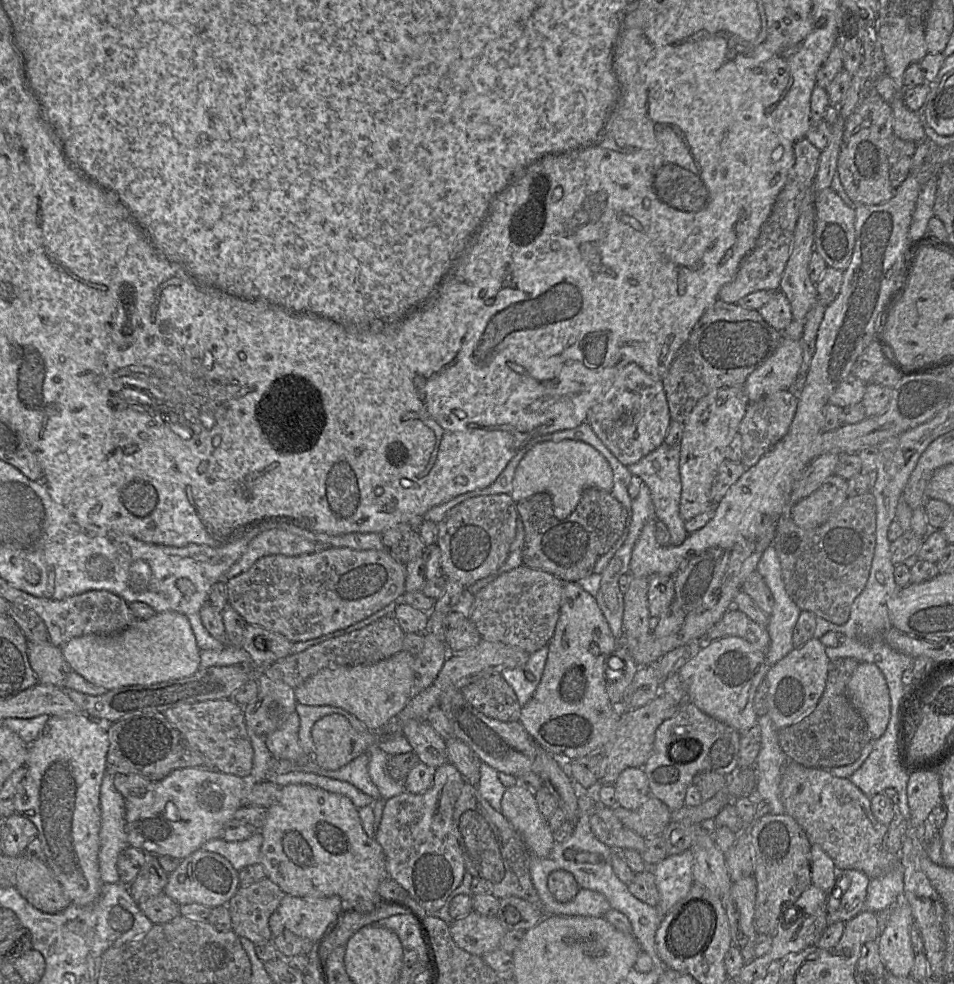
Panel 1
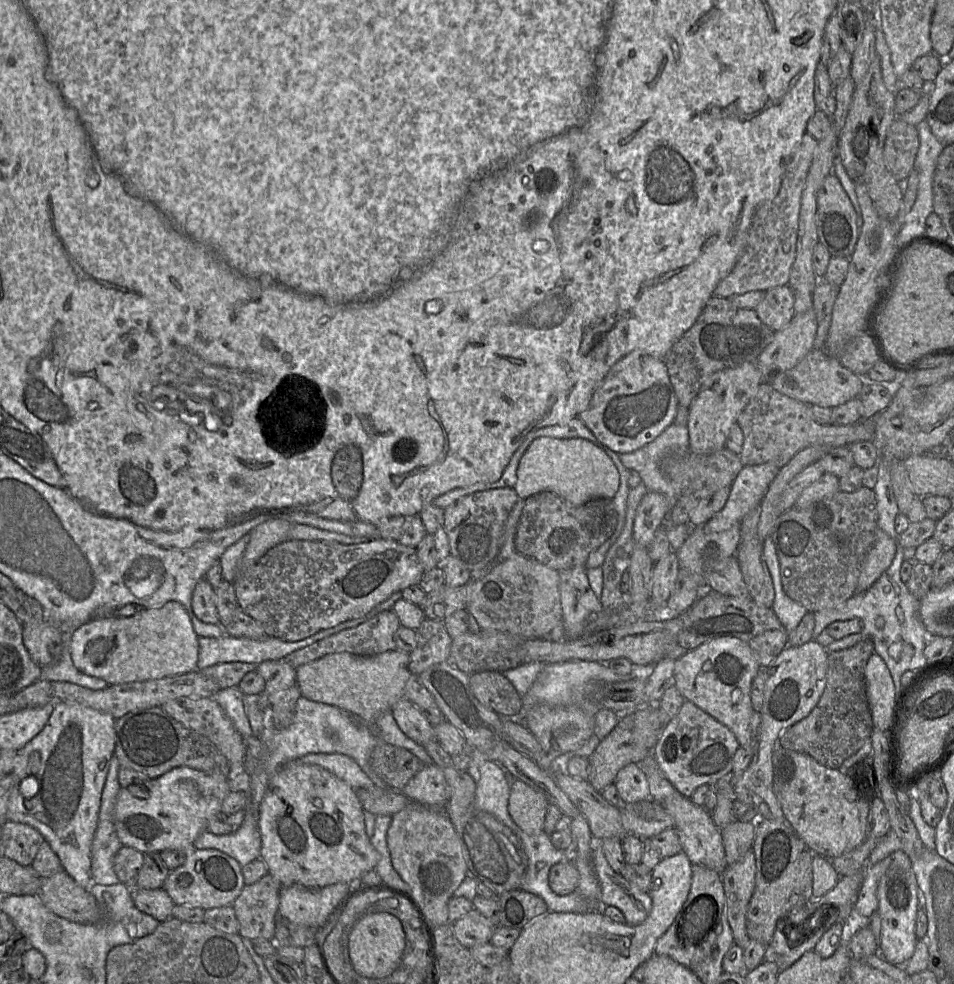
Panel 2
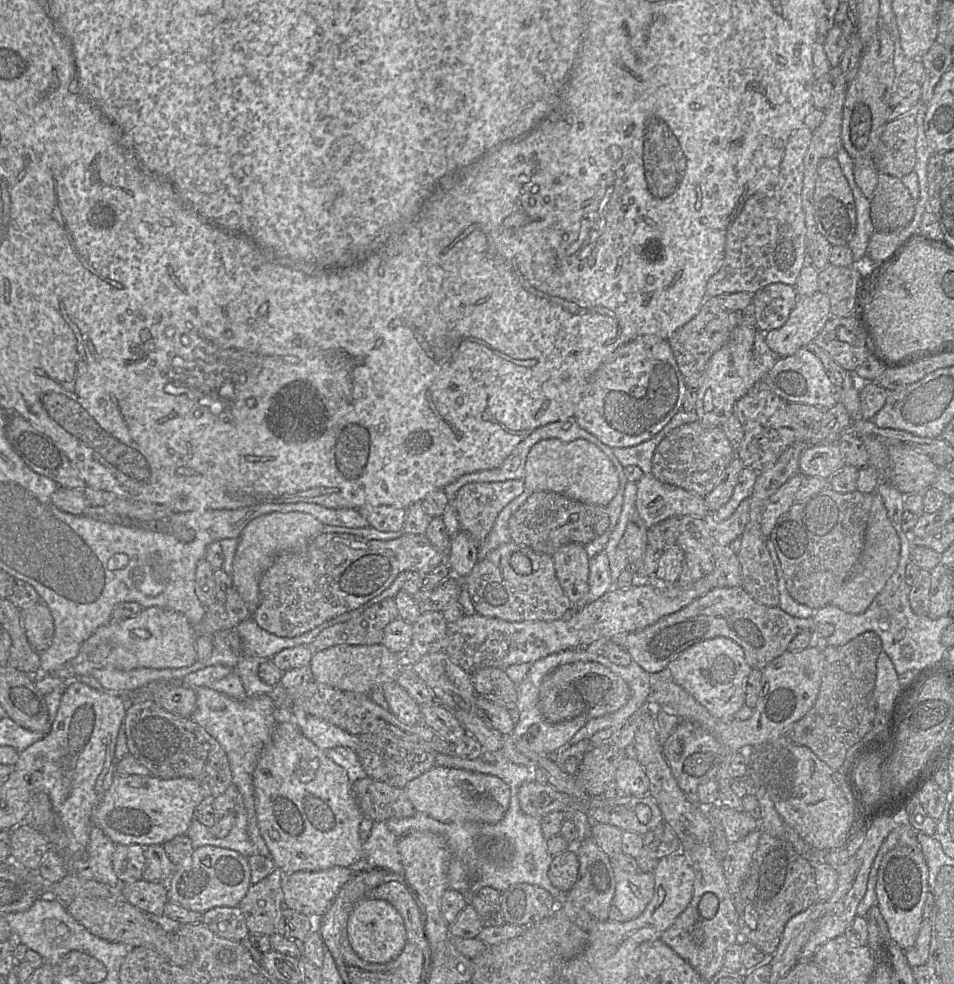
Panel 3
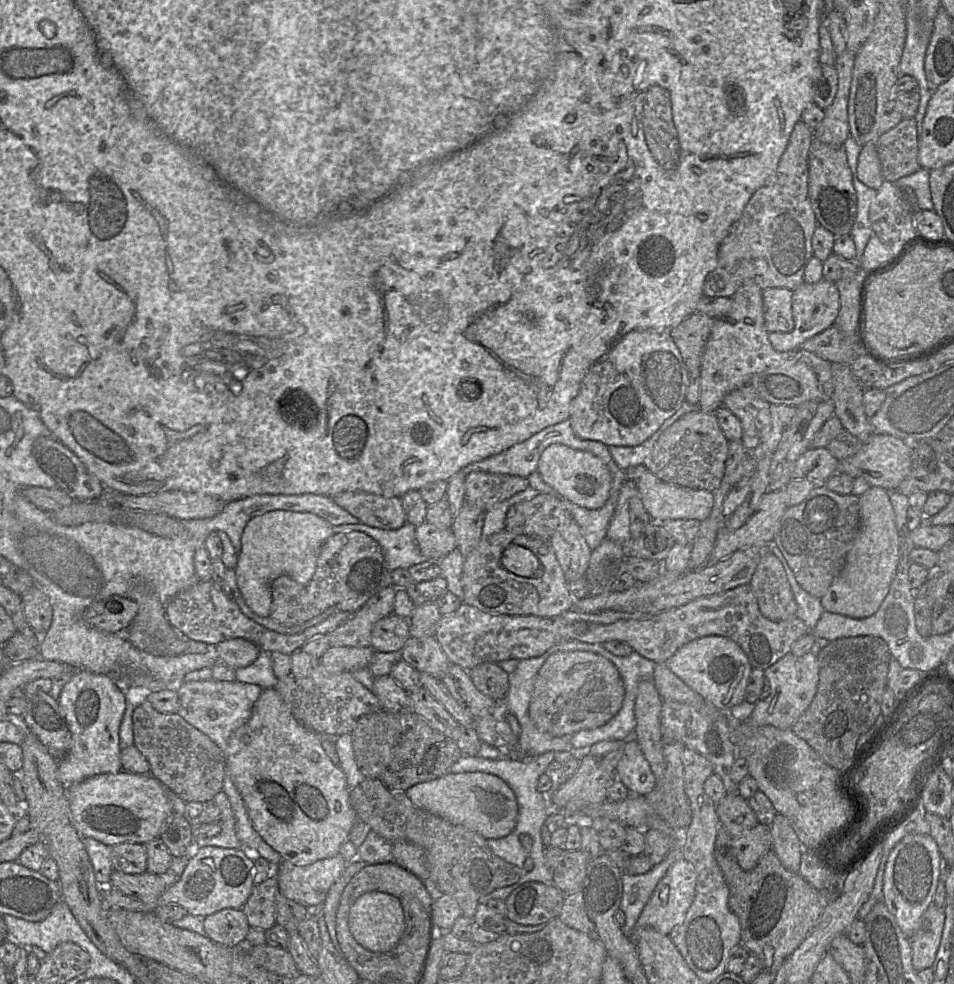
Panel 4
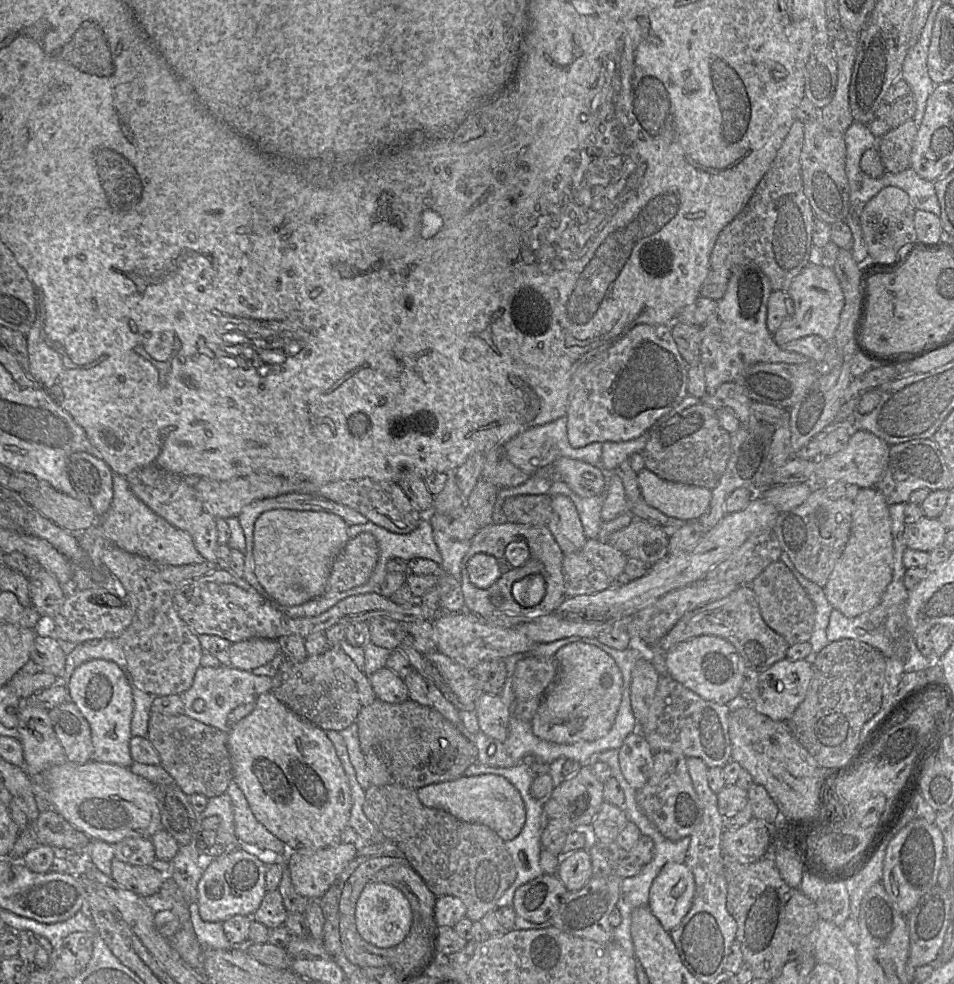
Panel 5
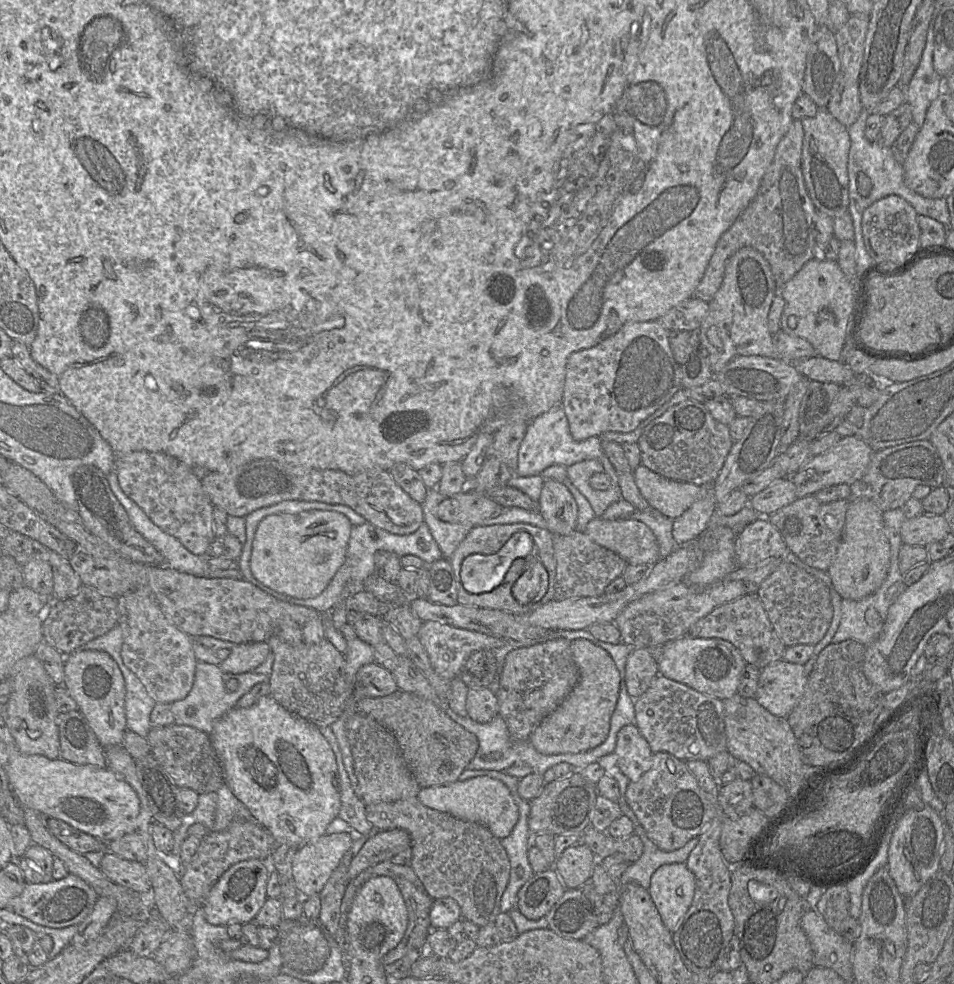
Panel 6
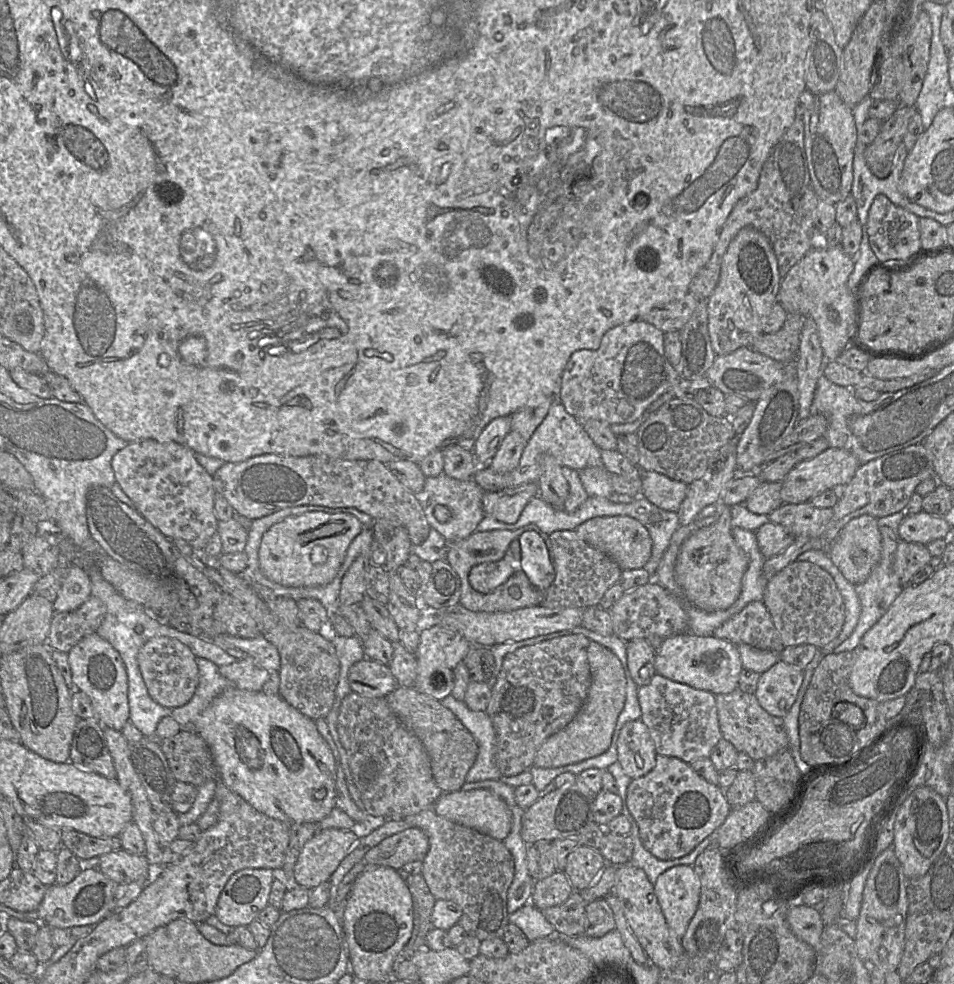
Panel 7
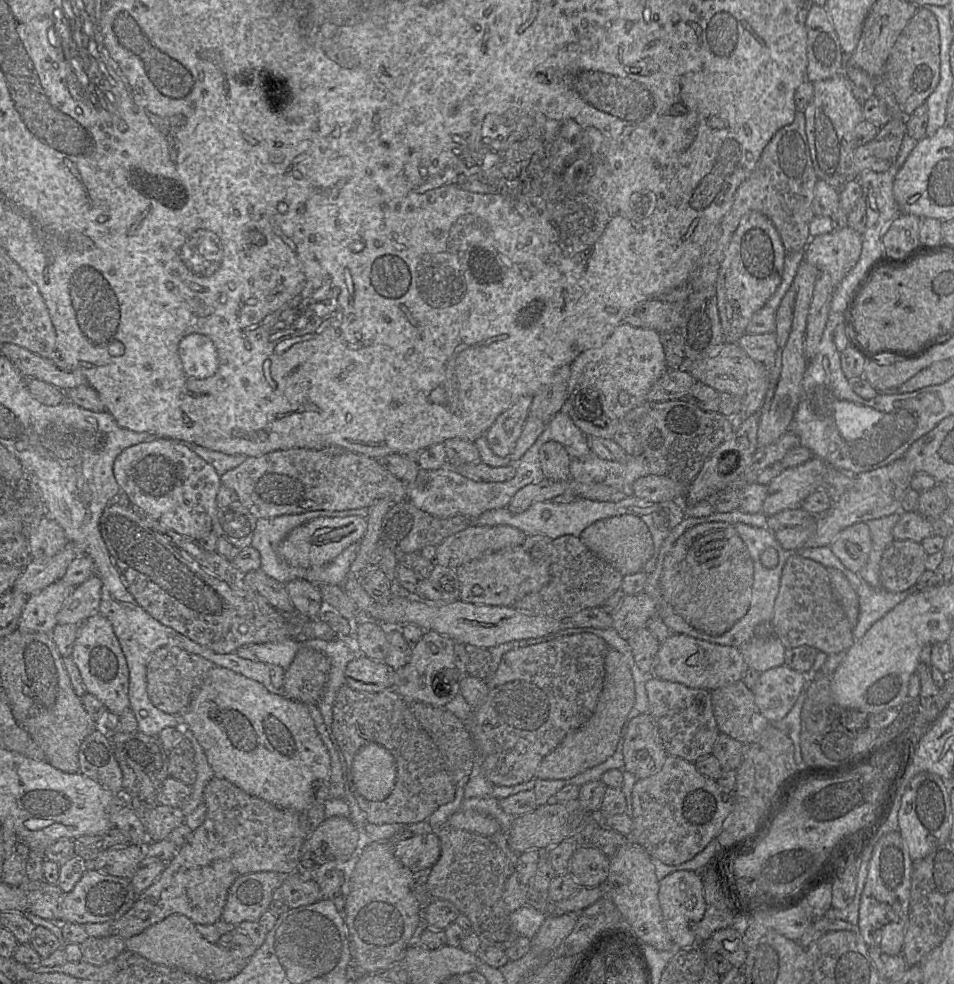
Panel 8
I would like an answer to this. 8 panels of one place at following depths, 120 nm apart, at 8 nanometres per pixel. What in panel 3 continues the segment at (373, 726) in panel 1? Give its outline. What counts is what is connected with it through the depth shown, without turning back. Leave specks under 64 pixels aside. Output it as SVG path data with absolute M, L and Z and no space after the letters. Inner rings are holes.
M336 645L315 653L309 667L312 679L345 691L370 694L386 682L396 681L401 670L407 666L402 656L387 647L377 645Z

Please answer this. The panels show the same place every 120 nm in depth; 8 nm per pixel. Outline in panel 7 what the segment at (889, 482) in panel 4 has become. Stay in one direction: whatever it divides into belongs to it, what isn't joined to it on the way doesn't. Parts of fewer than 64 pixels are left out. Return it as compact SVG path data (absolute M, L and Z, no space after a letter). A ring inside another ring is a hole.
M829 447L816 457L799 462L781 482L783 504L799 504L810 501L826 490L833 490L837 485L847 485L860 466L857 458L849 451Z

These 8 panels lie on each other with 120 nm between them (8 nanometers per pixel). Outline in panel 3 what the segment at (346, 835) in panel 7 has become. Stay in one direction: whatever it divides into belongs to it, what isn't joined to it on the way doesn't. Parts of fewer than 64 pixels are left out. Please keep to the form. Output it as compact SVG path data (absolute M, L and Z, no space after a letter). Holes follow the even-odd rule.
M342 866L284 875L281 881L283 906L319 920L352 876L353 872Z

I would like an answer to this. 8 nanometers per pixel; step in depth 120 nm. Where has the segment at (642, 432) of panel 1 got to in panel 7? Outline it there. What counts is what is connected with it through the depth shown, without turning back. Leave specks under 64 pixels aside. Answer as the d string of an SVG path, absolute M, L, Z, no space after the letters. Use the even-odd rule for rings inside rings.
M640 319L610 329L597 350L581 349L569 358L559 392L559 400L579 424L589 420L605 421L610 425L631 423L637 420L647 407L669 391L679 378L678 368L670 364L664 351L664 332Z

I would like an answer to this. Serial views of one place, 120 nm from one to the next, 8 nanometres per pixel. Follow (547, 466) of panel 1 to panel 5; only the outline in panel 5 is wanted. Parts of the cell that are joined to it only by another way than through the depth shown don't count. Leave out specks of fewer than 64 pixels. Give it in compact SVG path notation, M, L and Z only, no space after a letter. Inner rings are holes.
M560 457L552 463L557 478L564 482L575 494L583 498L600 495L605 486L603 470L580 460Z

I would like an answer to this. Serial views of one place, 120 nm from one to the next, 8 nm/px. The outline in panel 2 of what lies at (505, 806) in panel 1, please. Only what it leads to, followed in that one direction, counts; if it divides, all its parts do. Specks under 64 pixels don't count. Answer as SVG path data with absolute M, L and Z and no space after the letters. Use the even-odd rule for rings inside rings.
M514 780L510 786L508 811L516 825L529 835L544 831L549 801L544 793L528 784Z

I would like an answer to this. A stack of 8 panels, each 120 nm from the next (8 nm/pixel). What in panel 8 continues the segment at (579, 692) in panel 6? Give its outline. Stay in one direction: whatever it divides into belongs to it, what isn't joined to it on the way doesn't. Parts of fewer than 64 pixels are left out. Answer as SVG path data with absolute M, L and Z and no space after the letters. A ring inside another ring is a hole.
M608 649L604 666L604 684L593 714L585 724L569 732L563 741L542 759L536 771L536 779L572 778L602 763L616 751L622 727L635 703L635 684L631 669L626 662L625 657L616 649Z

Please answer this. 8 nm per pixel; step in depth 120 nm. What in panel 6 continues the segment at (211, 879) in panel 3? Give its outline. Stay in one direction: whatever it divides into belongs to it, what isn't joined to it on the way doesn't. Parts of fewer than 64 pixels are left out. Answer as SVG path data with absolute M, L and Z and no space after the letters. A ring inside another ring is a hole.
M249 859L238 862L227 869L211 888L202 907L208 923L226 926L231 922L243 924L254 922L254 919L265 903L267 882L271 867L262 860Z

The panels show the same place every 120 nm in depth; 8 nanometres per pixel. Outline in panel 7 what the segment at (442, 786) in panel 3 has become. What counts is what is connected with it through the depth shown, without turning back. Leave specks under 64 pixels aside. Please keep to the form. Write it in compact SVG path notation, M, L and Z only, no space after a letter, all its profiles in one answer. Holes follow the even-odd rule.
M486 789L458 790L443 793L433 804L433 811L452 822L476 829L503 841L512 828L512 813L504 800Z

